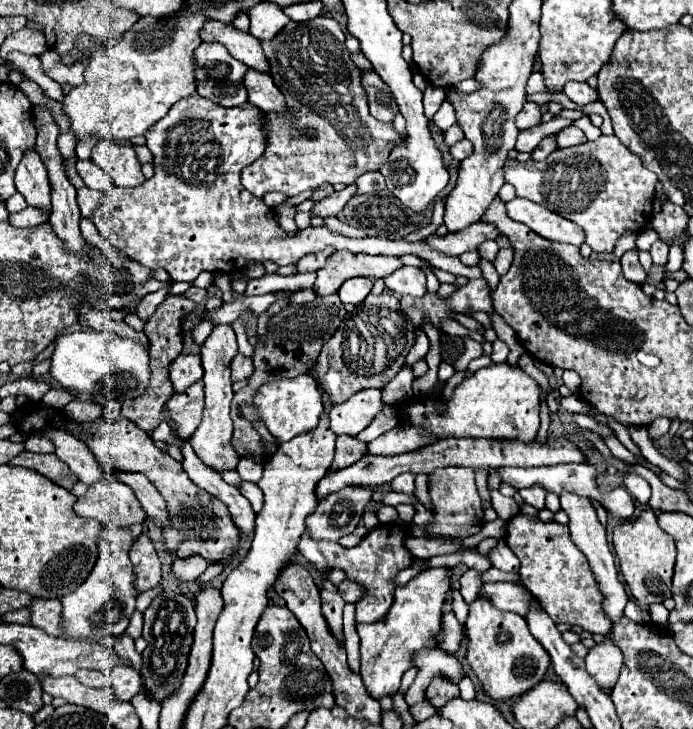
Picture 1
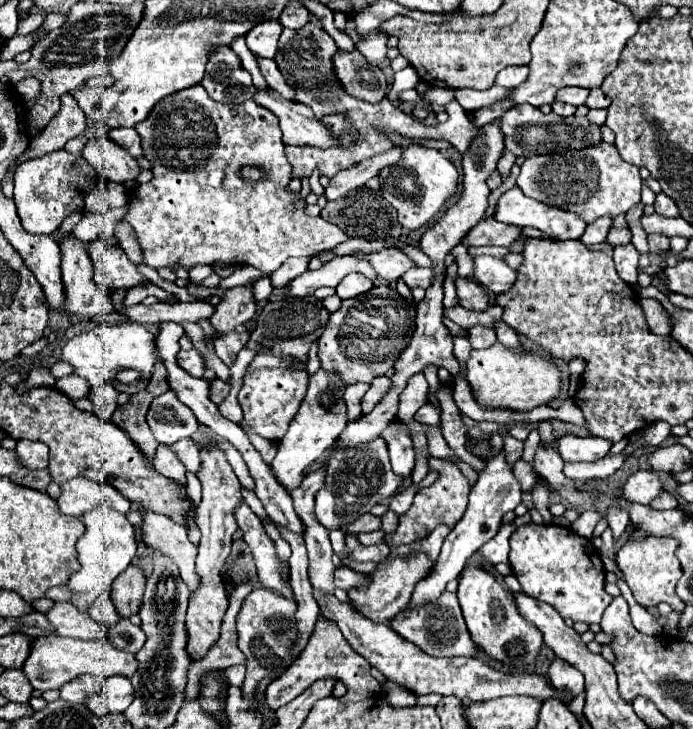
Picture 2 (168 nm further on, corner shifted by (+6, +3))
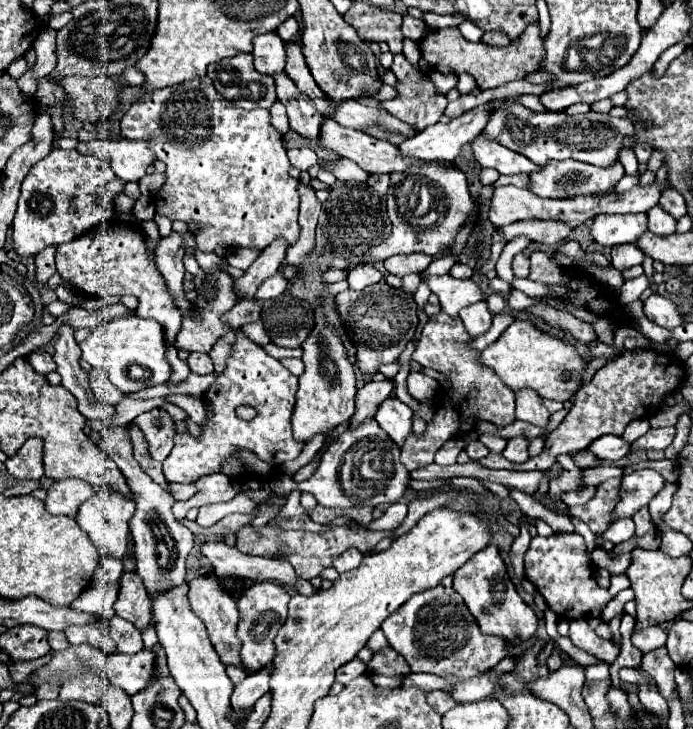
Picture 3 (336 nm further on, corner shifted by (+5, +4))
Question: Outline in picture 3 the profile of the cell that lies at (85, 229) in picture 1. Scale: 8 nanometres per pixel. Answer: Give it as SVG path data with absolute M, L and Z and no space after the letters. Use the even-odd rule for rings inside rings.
M240 301L222 319L224 319L224 323L230 325L230 329L238 329L244 323L258 321L260 319L260 303L258 301Z

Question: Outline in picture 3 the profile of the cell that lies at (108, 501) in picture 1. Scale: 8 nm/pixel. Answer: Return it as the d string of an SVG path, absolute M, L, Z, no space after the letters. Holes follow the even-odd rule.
M64 479L64 481L54 481L54 485L48 487L48 497L44 503L52 515L74 517L78 507L94 493L96 489L82 479Z

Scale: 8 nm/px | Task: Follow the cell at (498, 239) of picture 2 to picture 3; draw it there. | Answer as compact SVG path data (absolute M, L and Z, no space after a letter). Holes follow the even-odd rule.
M516 221L510 225L504 225L500 229L496 229L504 241L512 241L516 237L528 237L530 241L540 241L540 243L560 243L566 241L568 235L572 233L570 227L564 227L564 223L556 223L556 221Z

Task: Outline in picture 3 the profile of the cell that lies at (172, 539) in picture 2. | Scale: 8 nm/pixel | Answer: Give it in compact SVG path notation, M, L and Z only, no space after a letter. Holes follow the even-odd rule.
M200 565L196 577L190 579L190 591L188 591L188 601L192 611L204 621L210 641L220 655L220 661L226 665L238 665L240 667L240 639L236 639L236 625L238 625L238 609L236 601L220 587L220 581Z

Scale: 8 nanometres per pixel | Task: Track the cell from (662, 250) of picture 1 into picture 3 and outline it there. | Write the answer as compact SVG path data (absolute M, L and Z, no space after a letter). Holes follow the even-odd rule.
M652 207L652 211L648 211L648 229L658 235L658 237L668 237L676 231L676 219L672 219L666 211L662 211L662 207Z

